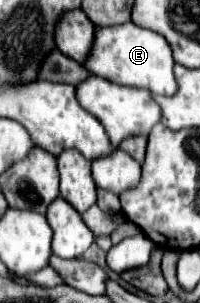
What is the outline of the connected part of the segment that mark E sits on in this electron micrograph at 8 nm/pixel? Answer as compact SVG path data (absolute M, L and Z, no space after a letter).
M133 22L115 24L115 26L95 26L93 46L85 58L85 68L101 78L107 78L115 84L127 84L145 88L155 94L173 96L177 92L177 82L173 78L173 52L165 38L157 32L141 28Z

